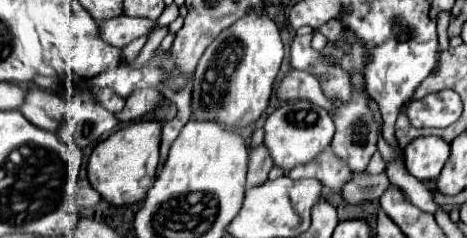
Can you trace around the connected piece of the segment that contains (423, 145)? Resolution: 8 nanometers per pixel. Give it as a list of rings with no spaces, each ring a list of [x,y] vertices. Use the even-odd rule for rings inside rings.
[[[421,136],[415,138],[405,148],[405,166],[407,172],[415,178],[437,180],[445,162],[451,156],[451,146],[439,136]]]

